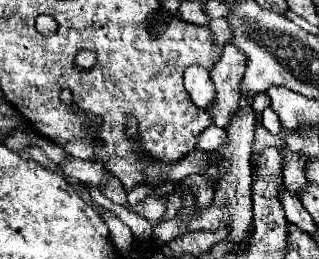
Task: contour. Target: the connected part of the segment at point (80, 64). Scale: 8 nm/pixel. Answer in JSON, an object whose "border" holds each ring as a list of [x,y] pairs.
{"border":[[[88,50],[78,52],[74,64],[76,64],[76,68],[80,68],[80,70],[92,70],[92,64],[96,64],[96,56],[94,56],[92,52],[88,52]]]}

